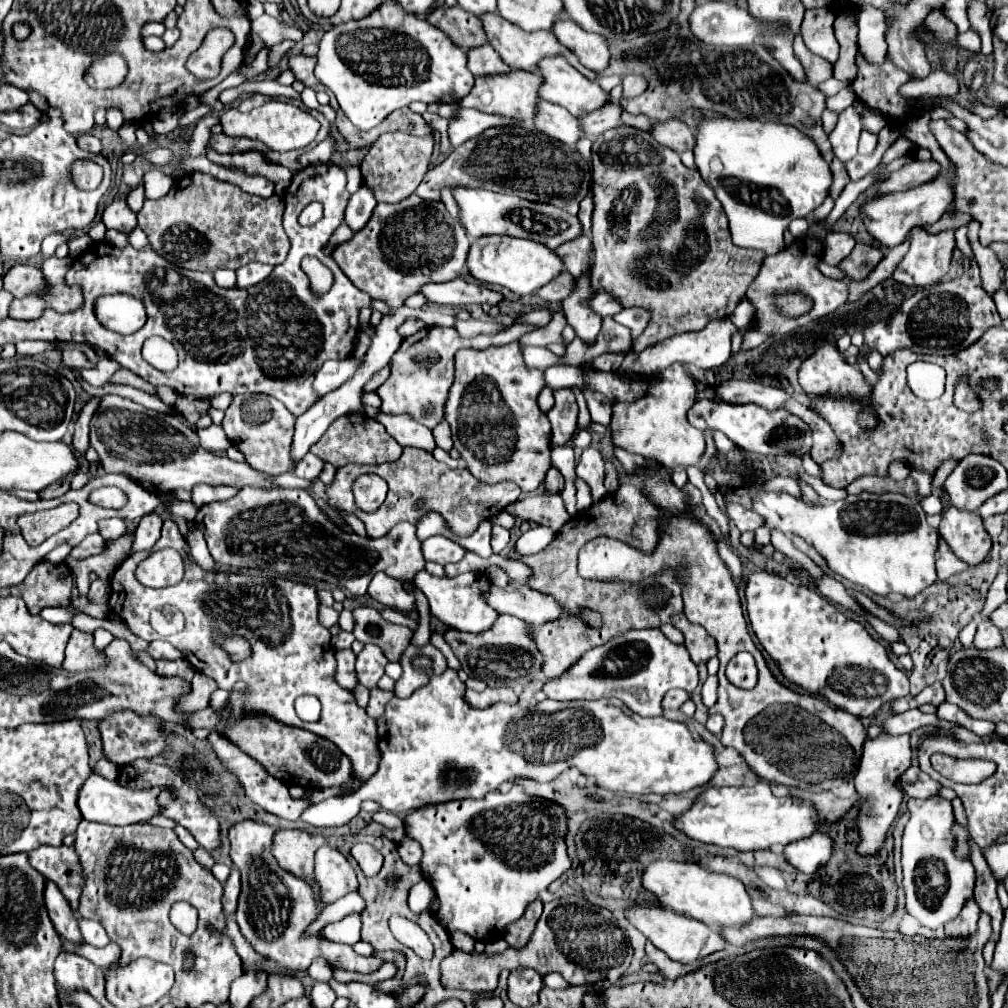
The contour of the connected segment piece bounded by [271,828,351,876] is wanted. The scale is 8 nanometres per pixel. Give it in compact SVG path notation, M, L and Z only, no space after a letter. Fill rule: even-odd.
M277 830L271 844L271 854L275 856L277 864L297 876L311 876L313 872L313 852L323 846L333 844L343 854L349 856L351 842L345 842L341 838L325 838L325 836L313 836L305 830Z

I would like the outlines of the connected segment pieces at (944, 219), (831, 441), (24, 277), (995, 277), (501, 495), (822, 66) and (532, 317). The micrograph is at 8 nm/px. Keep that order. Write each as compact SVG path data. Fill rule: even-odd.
M957 212L957 214L943 214L941 218L939 218L939 222L935 222L935 224L929 224L929 226L923 226L923 230L925 232L929 232L929 234L939 234L939 232L943 232L943 230L949 230L949 228L959 228L959 226L963 226L967 220L971 220L971 216L967 214L961 214L961 212Z
M795 400L787 402L787 410L799 418L803 418L811 430L811 438L813 438L813 448L811 448L811 458L815 462L823 462L827 458L831 458L831 454L839 454L839 442L835 442L835 434L831 430L831 426L827 426L827 422L821 422L821 418L817 414L813 414L809 408L795 404Z
M15 264L3 276L3 288L9 290L17 298L23 298L29 294L41 296L47 288L47 282L45 282L41 268L27 266L27 264Z
M973 218L973 220L967 224L967 238L969 238L969 244L971 244L971 248L973 248L973 254L975 254L977 262L979 262L979 268L981 268L983 288L985 288L989 294L993 294L993 292L1001 286L999 278L1001 278L1003 266L1001 266L997 254L995 254L991 248L985 248L985 246L979 244L977 230L979 230L979 222Z
M403 448L403 454L399 460L385 462L379 466L343 466L343 468L337 468L333 482L327 486L325 492L327 492L327 498L329 498L327 502L331 508L353 512L365 524L369 538L381 538L399 522L417 524L421 520L421 516L427 512L441 514L453 534L471 536L483 520L495 518L501 510L505 510L509 504L517 502L521 496L521 490L513 482L501 482L495 486L483 484L477 478L473 478L467 468L449 470L443 462L437 462L433 458L433 454L419 450L419 448ZM361 474L377 474L389 484L387 498L379 506L379 510L375 510L375 512L363 512L355 504L353 482ZM415 500L425 500L423 510L413 508Z
M795 36L795 50L797 50L797 58L801 60L801 64L805 66L805 72L807 72L807 78L811 84L817 84L817 82L823 82L827 78L831 78L833 74L833 64L829 64L827 60L815 56L803 42L801 36Z
M541 308L541 310L533 310L533 312L525 314L525 316L517 316L515 322L529 322L529 324L541 324L543 326L543 324L549 324L551 316L553 316L551 310Z

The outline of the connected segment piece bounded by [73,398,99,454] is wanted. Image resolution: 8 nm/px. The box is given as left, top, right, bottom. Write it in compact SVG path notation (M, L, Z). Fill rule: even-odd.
M93 398L91 402L87 402L83 406L83 410L79 412L77 424L75 424L75 434L73 434L73 450L79 454L85 454L89 448L89 420L97 408L97 398Z

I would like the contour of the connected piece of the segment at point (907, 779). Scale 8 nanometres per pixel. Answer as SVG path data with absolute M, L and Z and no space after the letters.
M911 766L903 778L901 778L901 788L903 792L909 796L909 798L933 798L939 794L941 790L941 784L935 782L931 776L927 776L925 772L919 770L919 766Z

